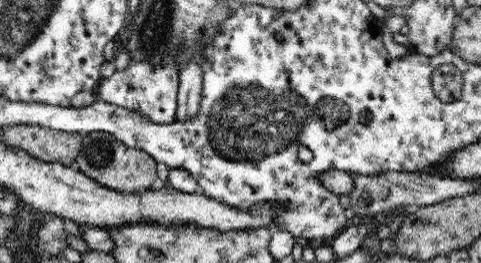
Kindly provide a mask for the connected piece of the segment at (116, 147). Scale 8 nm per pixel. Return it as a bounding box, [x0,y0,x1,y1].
[75,132,158,192]

